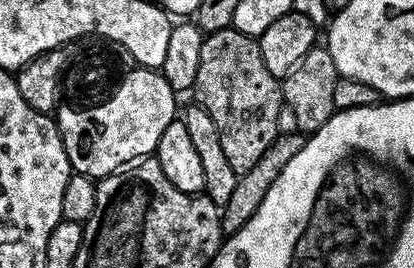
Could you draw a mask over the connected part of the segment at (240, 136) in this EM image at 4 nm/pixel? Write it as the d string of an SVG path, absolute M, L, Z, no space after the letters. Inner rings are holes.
M233 26L224 30L203 35L200 46L200 70L196 70L196 82L193 91L198 92L197 103L216 122L216 130L220 130L220 142L224 146L224 154L228 154L228 163L232 170L238 173L252 170L264 150L272 146L272 142L280 135L278 119L284 116L284 101L282 98L282 85L279 77L268 74L268 66L264 66L264 54L260 54L260 46L257 39Z

